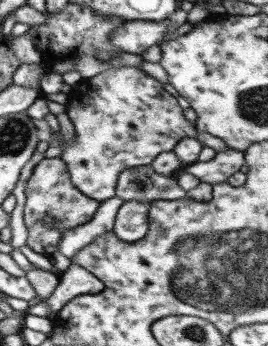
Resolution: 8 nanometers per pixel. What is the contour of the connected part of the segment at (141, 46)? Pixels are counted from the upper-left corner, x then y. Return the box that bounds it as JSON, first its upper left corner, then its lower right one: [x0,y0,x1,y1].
[109,19,174,55]

